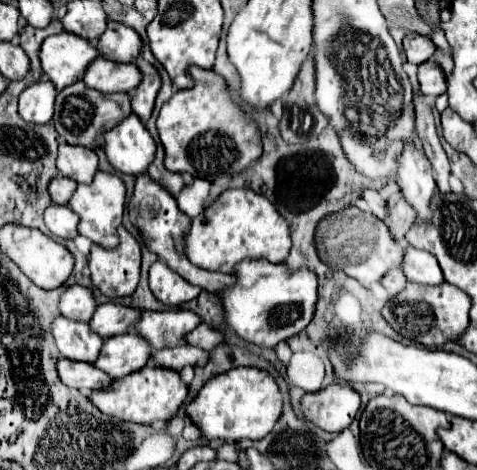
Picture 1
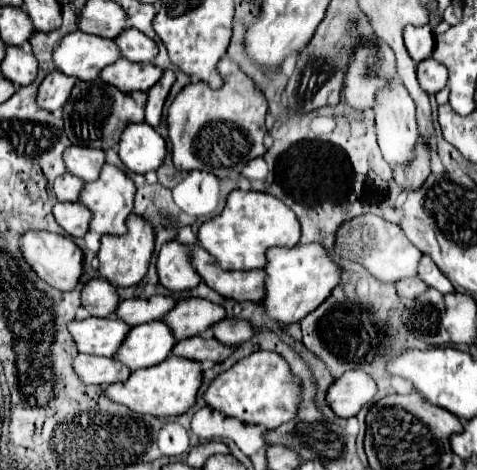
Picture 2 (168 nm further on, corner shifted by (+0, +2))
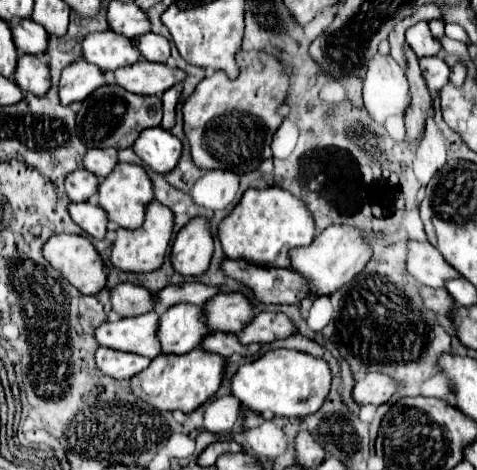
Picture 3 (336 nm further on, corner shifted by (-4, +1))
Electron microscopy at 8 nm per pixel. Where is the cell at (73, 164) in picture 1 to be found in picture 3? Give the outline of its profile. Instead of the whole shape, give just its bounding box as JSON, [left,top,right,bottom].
[83,148,117,178]

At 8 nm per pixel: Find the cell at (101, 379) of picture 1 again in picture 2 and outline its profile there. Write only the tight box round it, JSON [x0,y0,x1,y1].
[75,355,131,385]

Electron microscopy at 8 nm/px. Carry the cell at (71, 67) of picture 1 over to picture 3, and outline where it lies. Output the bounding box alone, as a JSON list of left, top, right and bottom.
[81,30,141,72]

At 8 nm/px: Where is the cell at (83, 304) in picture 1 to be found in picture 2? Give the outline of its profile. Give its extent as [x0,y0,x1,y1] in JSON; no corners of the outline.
[81,279,119,317]

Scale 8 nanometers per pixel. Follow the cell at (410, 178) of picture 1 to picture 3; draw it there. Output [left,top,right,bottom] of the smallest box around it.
[363,54,411,124]

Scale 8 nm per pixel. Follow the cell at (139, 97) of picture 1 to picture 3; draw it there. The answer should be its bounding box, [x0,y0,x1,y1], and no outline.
[161,84,183,130]

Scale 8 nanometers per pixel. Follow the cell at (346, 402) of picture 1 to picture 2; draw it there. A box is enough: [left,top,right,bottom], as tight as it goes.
[327,371,377,417]

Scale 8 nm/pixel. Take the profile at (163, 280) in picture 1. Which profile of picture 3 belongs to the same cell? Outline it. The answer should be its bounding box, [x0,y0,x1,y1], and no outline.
[171,218,213,276]

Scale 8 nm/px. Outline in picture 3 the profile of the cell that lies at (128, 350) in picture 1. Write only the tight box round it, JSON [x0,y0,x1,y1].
[157,304,207,354]

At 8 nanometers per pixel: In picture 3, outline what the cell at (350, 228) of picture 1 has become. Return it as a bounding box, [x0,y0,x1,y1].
[407,242,459,288]

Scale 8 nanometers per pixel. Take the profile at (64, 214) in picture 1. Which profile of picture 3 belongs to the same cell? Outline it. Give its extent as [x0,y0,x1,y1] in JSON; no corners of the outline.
[69,202,107,240]

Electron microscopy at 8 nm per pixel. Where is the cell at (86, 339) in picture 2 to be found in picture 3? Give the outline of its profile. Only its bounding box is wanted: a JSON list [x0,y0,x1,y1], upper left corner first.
[93,310,159,358]

